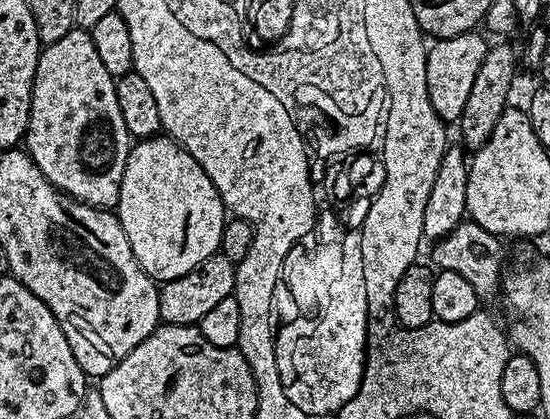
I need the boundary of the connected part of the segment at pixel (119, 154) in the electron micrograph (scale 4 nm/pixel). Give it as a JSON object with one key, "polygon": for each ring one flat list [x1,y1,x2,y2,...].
{"polygon":[[85,29,70,30,68,36,49,43,38,55,24,149,53,186,89,206,117,207,120,184,130,155,132,139,128,128,124,128,120,104,116,104,115,81,108,68,104,68,96,52,96,44,92,44,92,36]]}

